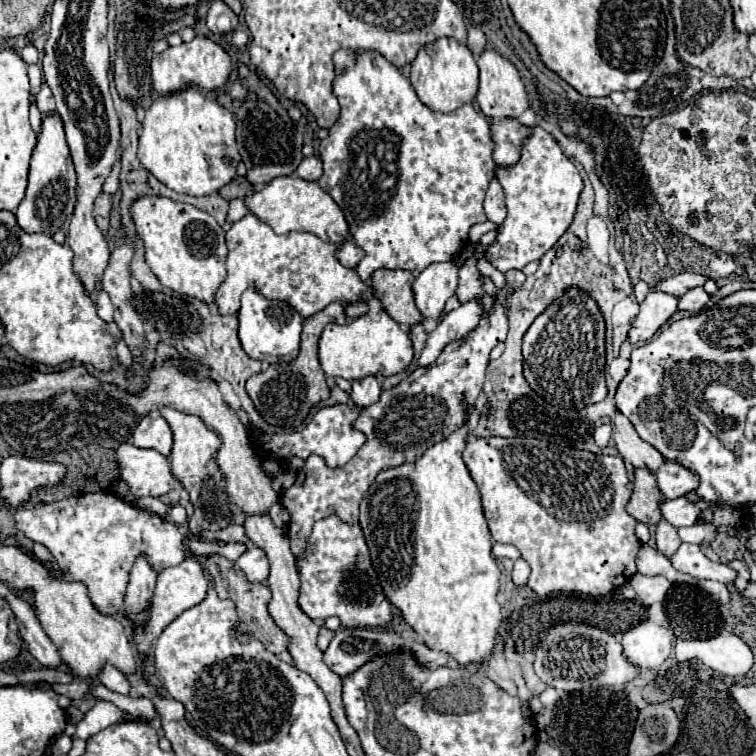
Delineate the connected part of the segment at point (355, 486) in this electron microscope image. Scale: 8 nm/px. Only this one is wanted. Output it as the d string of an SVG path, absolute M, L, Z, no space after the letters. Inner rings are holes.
M478 243L474 254L460 266L460 282L456 288L456 298L460 304L476 300L484 306L478 326L466 336L446 344L442 354L430 366L416 368L398 386L384 390L374 406L368 406L358 414L352 428L364 432L366 442L346 466L328 468L322 456L310 454L302 472L298 472L296 482L280 496L280 504L290 512L288 538L290 550L298 560L306 558L306 546L316 520L336 514L342 522L356 524L358 506L366 490L376 480L378 472L418 460L430 446L442 442L456 428L460 428L468 416L468 410L474 408L482 392L484 370L490 360L490 350L498 342L504 342L508 332L506 306L496 302L482 288L482 274L476 266L478 258L482 256L484 246Z

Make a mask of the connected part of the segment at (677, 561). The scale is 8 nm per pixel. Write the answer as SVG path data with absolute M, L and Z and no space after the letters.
M682 544L678 552L670 558L670 562L678 572L684 572L699 581L732 582L736 578L736 572L730 570L726 564L716 564L708 560L698 544Z

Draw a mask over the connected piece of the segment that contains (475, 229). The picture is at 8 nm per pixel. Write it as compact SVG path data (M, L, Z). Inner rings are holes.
M480 222L480 224L474 224L474 226L470 228L470 232L468 232L470 242L476 242L486 230L496 230L496 226L494 226L492 222Z

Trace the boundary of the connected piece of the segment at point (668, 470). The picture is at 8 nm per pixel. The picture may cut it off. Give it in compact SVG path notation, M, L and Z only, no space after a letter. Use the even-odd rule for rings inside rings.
M666 460L656 470L656 482L658 482L662 496L668 500L680 498L698 486L698 480L690 470L686 470L684 466L680 466L676 462L670 462L670 460Z

